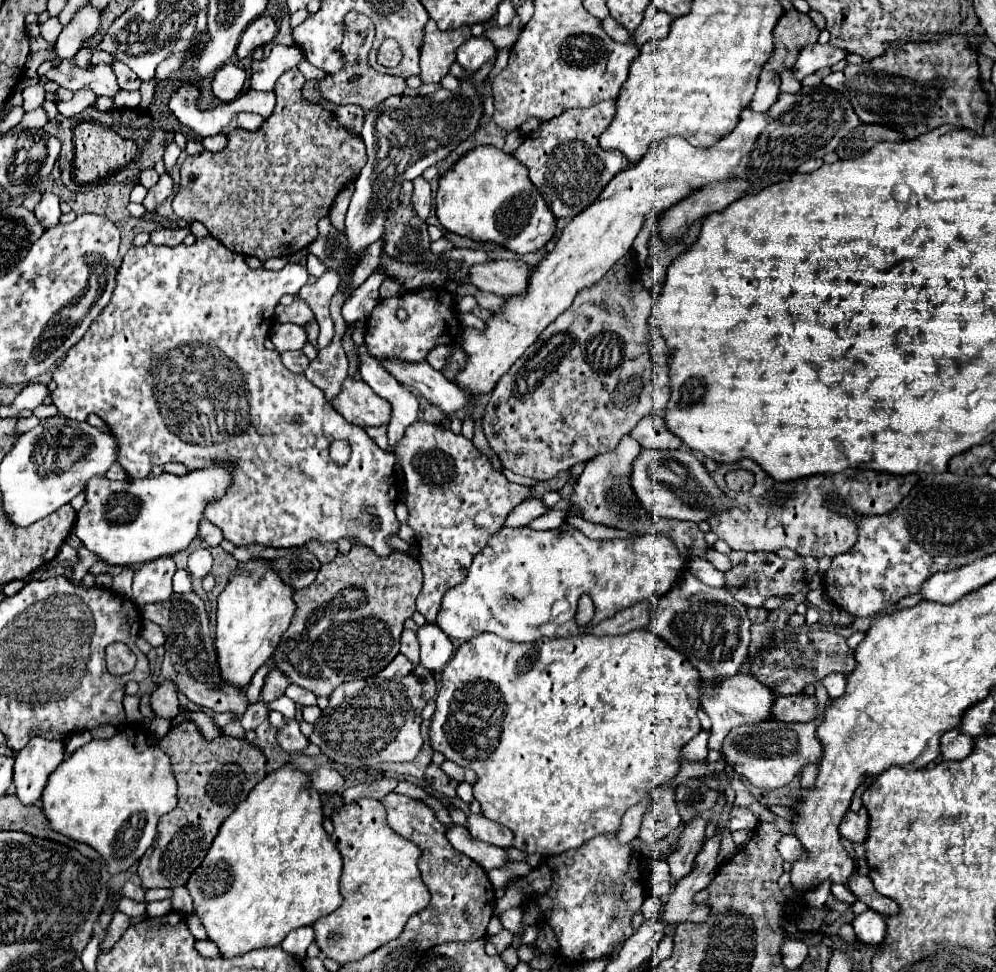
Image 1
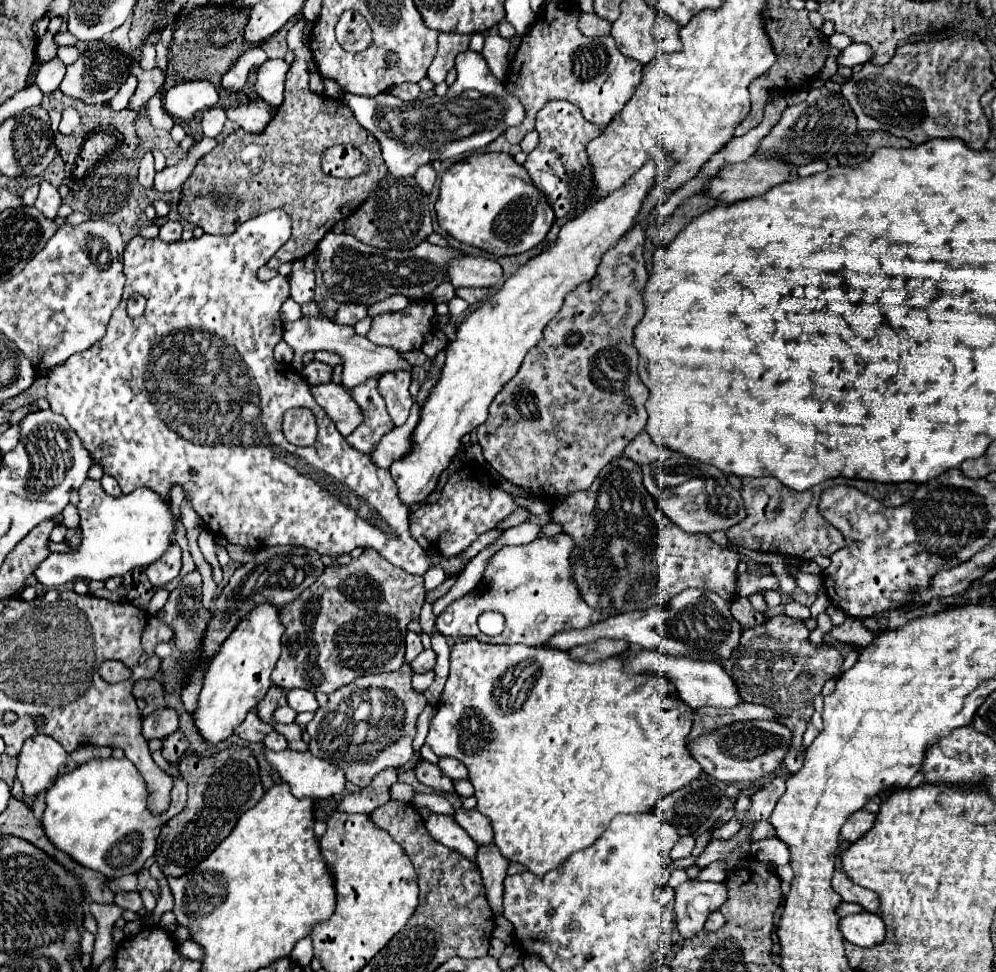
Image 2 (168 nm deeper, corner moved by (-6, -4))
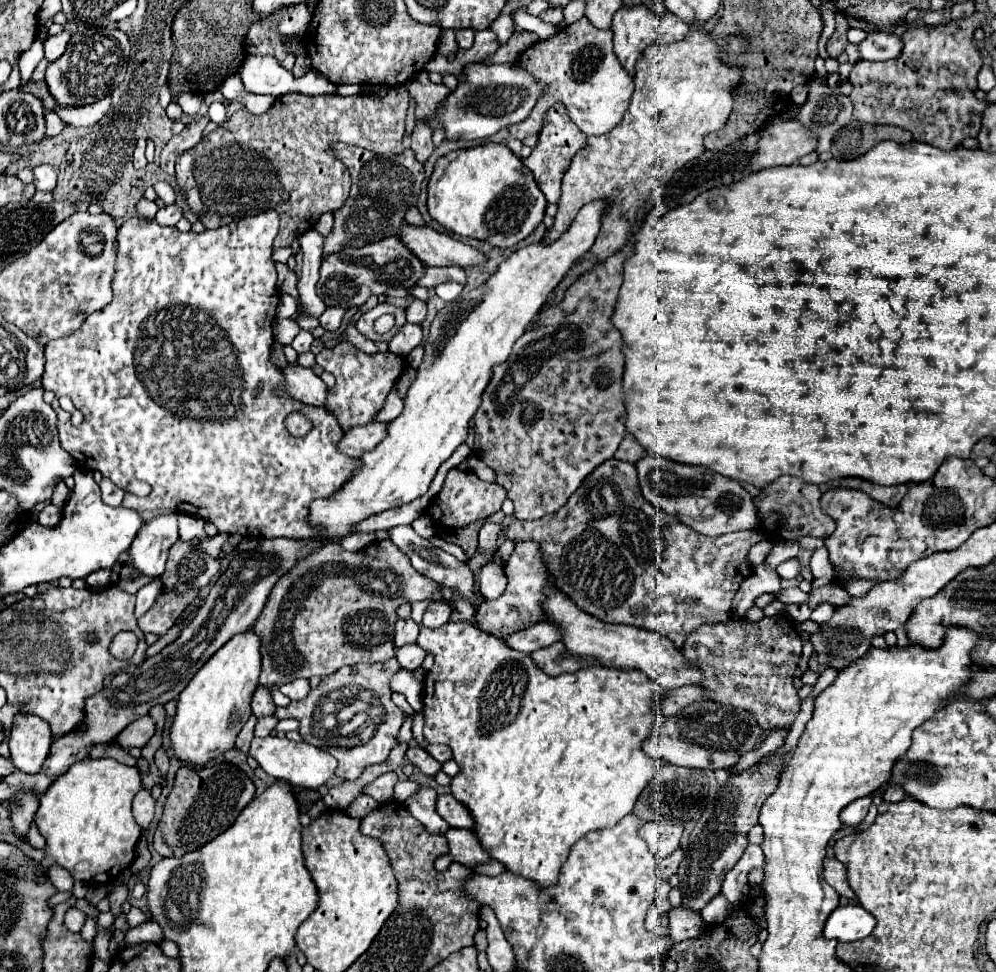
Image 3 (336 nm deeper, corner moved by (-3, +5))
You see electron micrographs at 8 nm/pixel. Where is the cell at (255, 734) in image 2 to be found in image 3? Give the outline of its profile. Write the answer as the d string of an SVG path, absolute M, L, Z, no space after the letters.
M250 716L248 722L244 724L244 728L240 730L238 738L236 738L236 748L240 748L242 752L248 752L248 748L250 748L250 742L254 738L254 726L256 726L256 722L258 722L258 718Z

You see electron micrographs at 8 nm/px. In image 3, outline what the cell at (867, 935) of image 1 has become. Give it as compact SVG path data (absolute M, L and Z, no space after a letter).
M860 904L838 906L826 920L824 936L836 938L840 942L856 942L872 934L876 926L876 918L866 912Z

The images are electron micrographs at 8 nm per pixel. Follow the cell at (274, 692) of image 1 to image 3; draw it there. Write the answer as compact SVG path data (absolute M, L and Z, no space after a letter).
M258 686L258 690L254 692L254 698L252 698L252 714L260 718L264 714L274 714L274 712L276 712L276 704L272 700L270 690L264 686Z

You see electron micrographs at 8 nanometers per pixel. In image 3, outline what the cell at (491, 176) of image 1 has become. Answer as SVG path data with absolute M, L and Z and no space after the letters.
M486 142L442 156L428 182L428 212L448 232L476 238L496 248L512 248L534 232L546 212L546 196L528 192L524 164L506 144Z

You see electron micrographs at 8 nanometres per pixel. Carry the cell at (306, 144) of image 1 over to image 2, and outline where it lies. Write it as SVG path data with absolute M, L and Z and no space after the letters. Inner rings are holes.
M303 19L297 21L287 35L287 43L295 55L295 61L287 73L285 101L277 107L277 113L273 115L269 125L261 133L247 133L245 129L237 129L225 141L217 143L217 147L211 153L207 153L205 157L201 157L197 161L191 177L183 183L181 201L179 201L179 215L185 221L201 227L209 235L229 235L241 223L245 223L247 219L251 219L255 215L261 215L271 209L283 209L285 213L289 213L289 217L293 221L293 235L287 241L287 253L275 255L281 263L307 257L317 247L321 237L325 237L333 229L335 223L349 217L371 195L373 187L377 187L379 179L387 173L385 161L381 159L381 147L377 145L373 135L369 135L353 119L353 111L349 111L349 107L345 107L343 101L331 99L325 95L317 95L309 89L309 63L313 57L307 51L307 47L303 47L305 43L301 39L301 29L303 29L301 23L303 23ZM337 143L351 143L355 149L359 149L369 159L371 173L357 177L357 179L337 179L337 177L325 175L319 165L321 155L325 149L329 149Z

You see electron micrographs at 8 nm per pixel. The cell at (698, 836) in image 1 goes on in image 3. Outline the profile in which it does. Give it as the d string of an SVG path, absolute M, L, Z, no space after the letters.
M682 904L678 908L670 910L668 920L670 920L668 936L674 942L682 942L682 940L700 936L702 930L704 930L704 926L706 926L698 912L694 912L694 910L690 910L688 906L682 906Z

